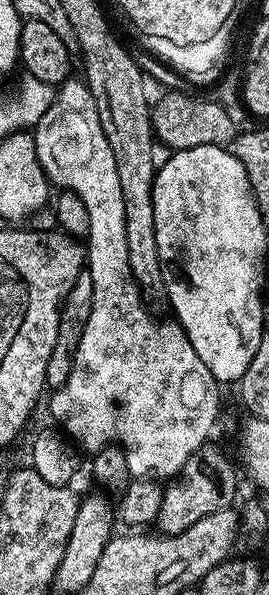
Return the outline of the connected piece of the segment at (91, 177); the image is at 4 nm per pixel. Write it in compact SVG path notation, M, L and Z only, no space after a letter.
M65 80L56 89L56 98L52 100L50 107L46 107L46 115L42 115L42 119L38 119L38 123L34 126L34 136L36 139L36 150L38 151L38 163L42 167L44 174L48 176L49 182L55 188L57 185L57 190L73 193L85 204L86 215L89 221L89 229L86 236L86 271L90 275L90 279L93 280L93 301L90 307L89 318L86 319L86 323L78 333L80 342L78 343L78 351L74 355L70 379L66 379L64 386L51 394L52 398L50 398L51 396L47 398L47 401L49 400L48 409L52 412L53 419L57 421L55 424L61 430L64 428L65 431L63 430L63 432L81 450L84 448L92 449L91 451L99 451L115 443L124 450L128 472L133 478L147 477L149 479L161 479L160 477L164 477L163 479L171 479L182 471L186 459L190 459L195 453L198 453L202 446L211 438L208 436L211 435L212 428L216 425L216 416L220 413L221 386L206 363L202 362L198 357L197 352L194 351L193 344L187 338L186 331L177 320L155 321L148 314L147 307L149 308L149 306L146 304L145 298L140 292L140 287L130 271L130 259L126 251L126 199L122 199L122 187L118 184L118 163L114 163L114 151L110 151L110 143L106 143L106 135L100 126L98 107L94 103L94 95L89 91L87 84L83 80L72 80Z

